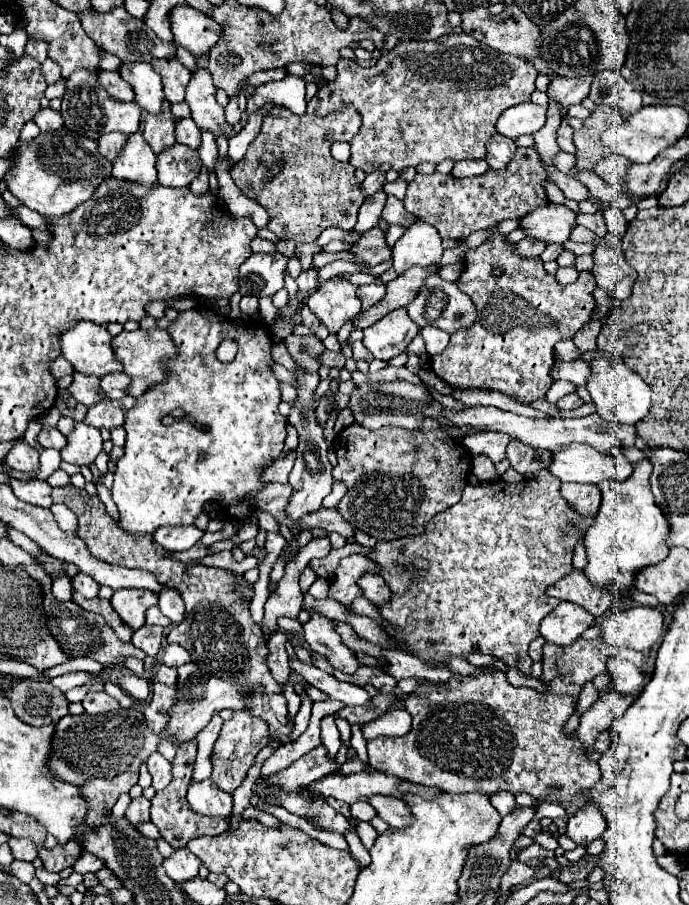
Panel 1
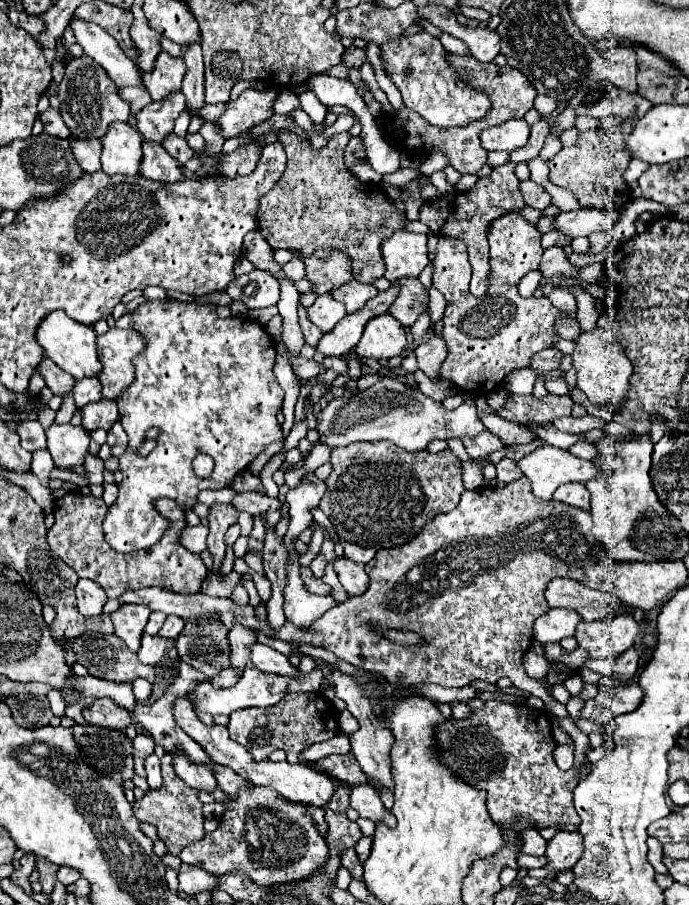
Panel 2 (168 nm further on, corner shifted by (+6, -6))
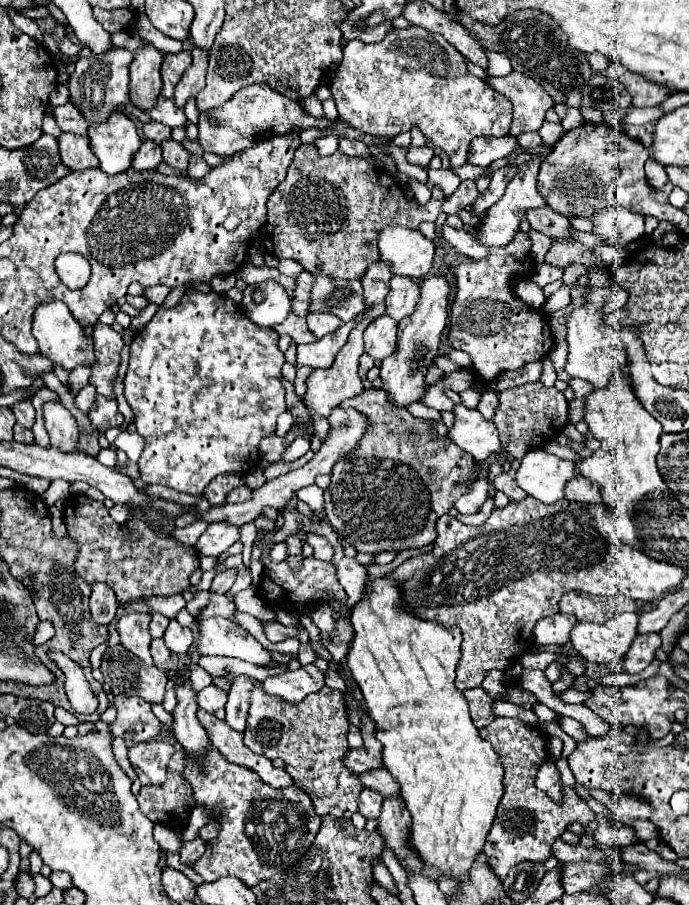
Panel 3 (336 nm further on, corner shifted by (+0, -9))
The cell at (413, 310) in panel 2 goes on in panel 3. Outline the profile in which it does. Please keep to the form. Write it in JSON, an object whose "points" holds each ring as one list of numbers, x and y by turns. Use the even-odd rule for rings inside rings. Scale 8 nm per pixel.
{"points":[[393,276,391,278,391,292,387,296,387,314,393,320,401,320,409,316,415,310,415,304,419,300,419,284,405,276]]}

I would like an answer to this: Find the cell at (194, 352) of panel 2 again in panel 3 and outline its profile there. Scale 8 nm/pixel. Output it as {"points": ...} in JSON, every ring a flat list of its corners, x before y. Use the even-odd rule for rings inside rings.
{"points":[[189,292,181,298,181,302,171,308,165,310,163,306,159,306,157,314,153,316,153,320,135,334,135,340,131,344,131,364,125,376,125,396,129,406,133,408,133,422,137,426,137,434,145,438,145,450,141,454,139,460,139,470,141,470,141,478,147,484,161,484,161,486,169,486,175,488,179,492,185,494,193,494,193,496,201,496,203,488,217,476,217,474,225,474,225,472,247,472,249,468,253,468,259,462,259,442,265,436,275,434,275,424,277,424,277,416,285,412,285,388,279,380,281,376,281,366,285,362,283,352,277,348,277,332,275,330,265,330,255,326,245,312,241,310,239,304,235,304,231,298,227,298,225,294,217,294,217,292]]}

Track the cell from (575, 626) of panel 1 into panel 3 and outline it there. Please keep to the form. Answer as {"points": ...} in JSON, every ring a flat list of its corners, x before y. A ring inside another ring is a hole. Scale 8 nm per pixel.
{"points":[[559,612,555,616,541,618,537,622,537,626,533,628,533,638,541,646,545,646,545,644,565,646,569,642,569,632,573,630,575,624,577,624,577,618]]}

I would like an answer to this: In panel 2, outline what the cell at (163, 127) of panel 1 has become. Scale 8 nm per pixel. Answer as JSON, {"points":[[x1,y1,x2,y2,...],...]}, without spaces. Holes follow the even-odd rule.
{"points":[[181,91,171,93,163,101,153,101,135,115,137,131,145,141,163,143,163,139,173,131,173,121,181,111,185,111,185,99]]}

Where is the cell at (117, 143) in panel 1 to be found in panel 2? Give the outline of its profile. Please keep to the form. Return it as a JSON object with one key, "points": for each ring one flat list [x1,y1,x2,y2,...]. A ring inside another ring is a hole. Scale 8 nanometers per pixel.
{"points":[[73,139,71,141,75,159,79,161,79,165,87,171,87,173,95,173,101,171,101,153,103,153,103,145,99,139,89,139,89,141,79,141]]}

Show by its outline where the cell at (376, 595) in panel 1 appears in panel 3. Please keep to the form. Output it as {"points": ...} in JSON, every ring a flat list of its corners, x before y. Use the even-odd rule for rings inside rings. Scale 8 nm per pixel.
{"points":[[347,556,341,562,337,562,335,568,337,568,339,584,345,588,347,596,349,596,347,606,353,608,363,594,363,586,367,582,367,568,363,564,359,564,355,558,347,558]]}

